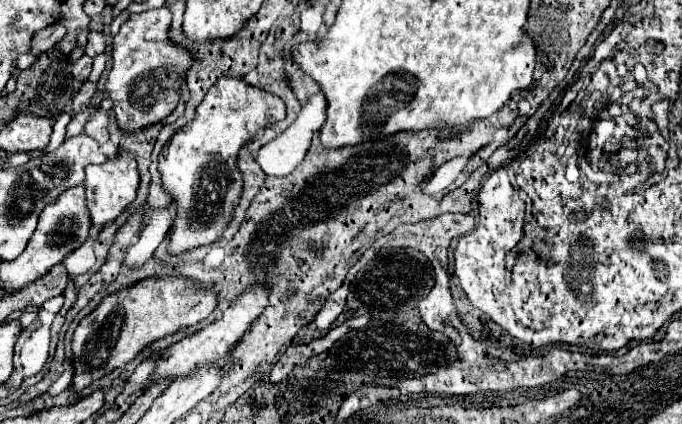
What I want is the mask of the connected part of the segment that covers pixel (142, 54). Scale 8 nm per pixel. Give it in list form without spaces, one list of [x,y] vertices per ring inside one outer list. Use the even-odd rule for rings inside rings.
[[[166,7],[130,13],[114,37],[112,69],[104,87],[110,95],[118,129],[126,135],[156,125],[178,107],[186,73],[196,57],[190,55],[190,49],[184,49],[170,39],[170,25],[172,11]]]

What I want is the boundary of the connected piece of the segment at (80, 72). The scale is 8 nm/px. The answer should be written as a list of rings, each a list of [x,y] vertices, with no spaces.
[[[82,55],[82,57],[74,63],[72,75],[74,75],[78,81],[84,81],[84,79],[88,79],[90,71],[92,71],[92,59],[90,59],[88,55]]]

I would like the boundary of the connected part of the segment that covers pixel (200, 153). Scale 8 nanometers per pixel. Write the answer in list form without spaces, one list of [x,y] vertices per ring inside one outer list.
[[[222,77],[196,109],[196,115],[180,131],[158,157],[158,171],[164,189],[178,201],[178,217],[172,225],[170,253],[180,253],[216,241],[238,205],[242,191],[242,175],[236,165],[240,147],[258,129],[272,125],[286,115],[286,105],[278,95],[262,87],[248,85],[244,79]]]

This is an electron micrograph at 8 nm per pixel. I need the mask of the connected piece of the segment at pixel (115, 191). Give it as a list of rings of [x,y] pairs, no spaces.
[[[116,155],[116,159],[112,161],[86,167],[86,181],[84,181],[86,209],[90,213],[92,227],[104,229],[106,225],[114,223],[116,217],[120,217],[128,209],[128,205],[136,199],[138,183],[140,183],[140,177],[136,171],[136,163],[128,155]]]

